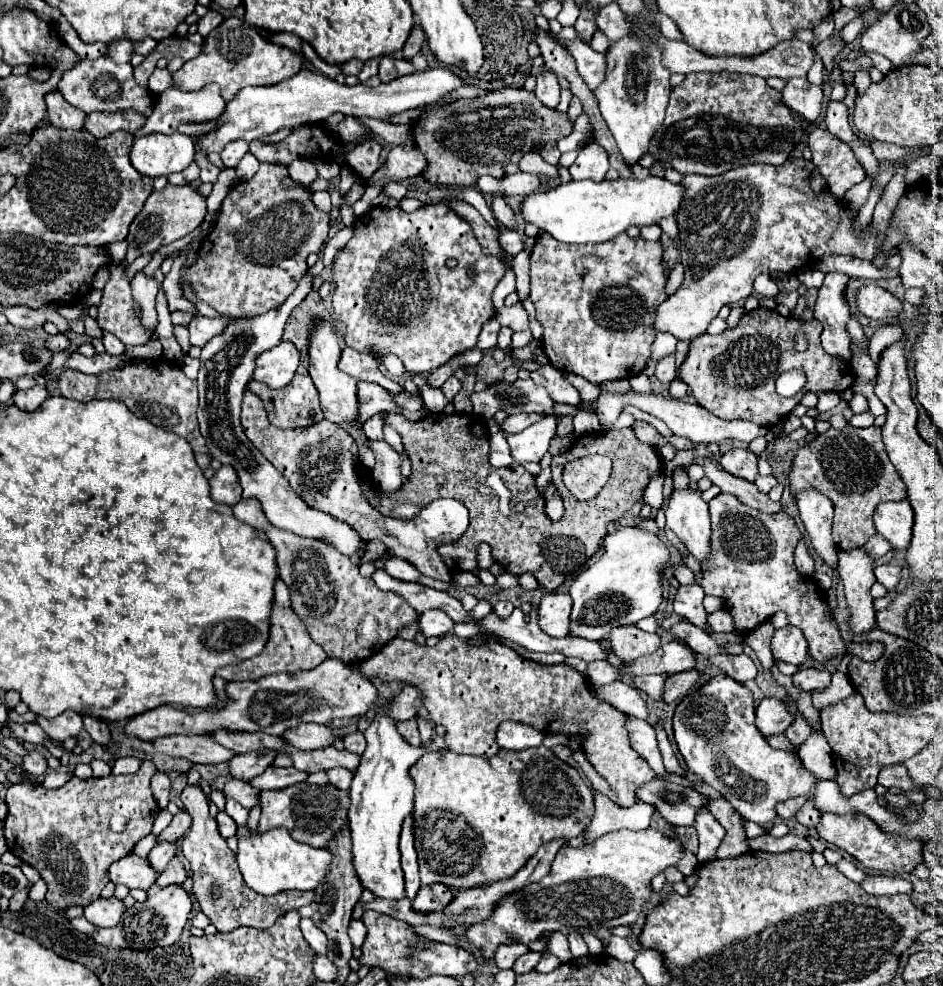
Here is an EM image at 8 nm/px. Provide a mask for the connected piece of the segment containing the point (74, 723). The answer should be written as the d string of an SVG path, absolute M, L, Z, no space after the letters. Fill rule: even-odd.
M66 710L52 720L38 716L38 724L56 742L64 742L66 738L78 736L82 732L82 716L74 710Z

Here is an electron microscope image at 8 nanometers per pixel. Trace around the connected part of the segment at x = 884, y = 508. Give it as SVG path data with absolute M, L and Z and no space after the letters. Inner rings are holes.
M908 500L882 502L874 512L876 530L892 544L892 548L906 550L912 538L914 510Z

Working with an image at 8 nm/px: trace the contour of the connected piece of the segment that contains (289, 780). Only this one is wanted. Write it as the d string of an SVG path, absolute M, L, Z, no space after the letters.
M270 766L262 776L252 778L252 784L258 790L272 790L272 788L284 788L284 786L290 786L290 784L304 782L306 776L308 776L306 772L300 772L300 770L294 770L294 768Z

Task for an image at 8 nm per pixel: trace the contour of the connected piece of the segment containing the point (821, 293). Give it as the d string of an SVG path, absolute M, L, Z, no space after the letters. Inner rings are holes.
M828 272L818 288L814 304L814 316L824 324L824 332L820 336L822 348L842 360L850 360L850 336L846 334L850 308L844 298L848 280L850 278L842 272Z

